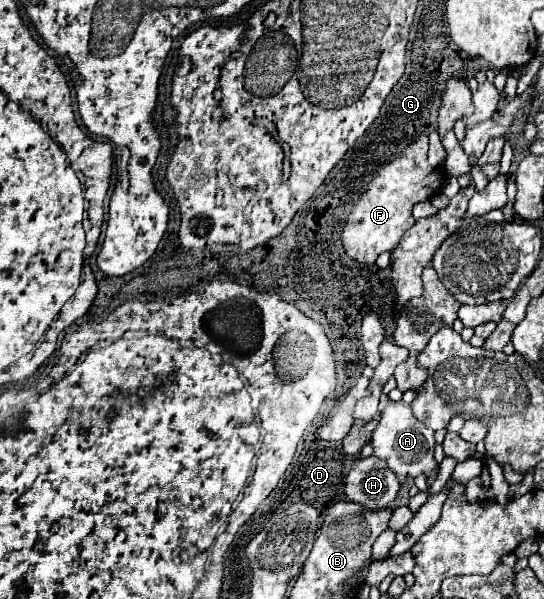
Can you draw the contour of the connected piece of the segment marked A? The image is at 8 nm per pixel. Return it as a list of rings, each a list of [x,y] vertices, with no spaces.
[[[389,401],[381,413],[381,421],[377,425],[377,429],[373,431],[371,437],[371,445],[373,445],[373,455],[387,461],[389,469],[393,469],[393,473],[397,477],[417,477],[417,475],[427,475],[431,477],[439,465],[433,457],[433,447],[435,447],[435,439],[433,439],[433,431],[425,425],[421,425],[421,421],[417,421],[417,417],[413,417],[411,405],[403,403],[403,401]]]

